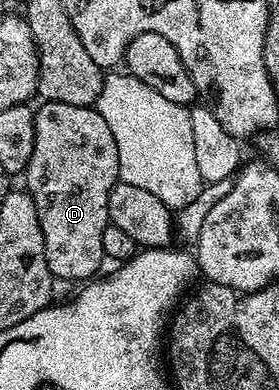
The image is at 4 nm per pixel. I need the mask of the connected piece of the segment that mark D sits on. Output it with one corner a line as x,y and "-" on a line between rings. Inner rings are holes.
43,100
40,105
34,109
35,137
32,156
25,169
25,190
33,198
33,206
37,206
41,234
45,238
45,262
49,262
52,277
56,281
87,282
105,264
101,237
109,223
109,194
113,186
120,183
117,142
113,139
113,130
109,130
109,122
101,118
98,107
69,106
69,102
52,100

